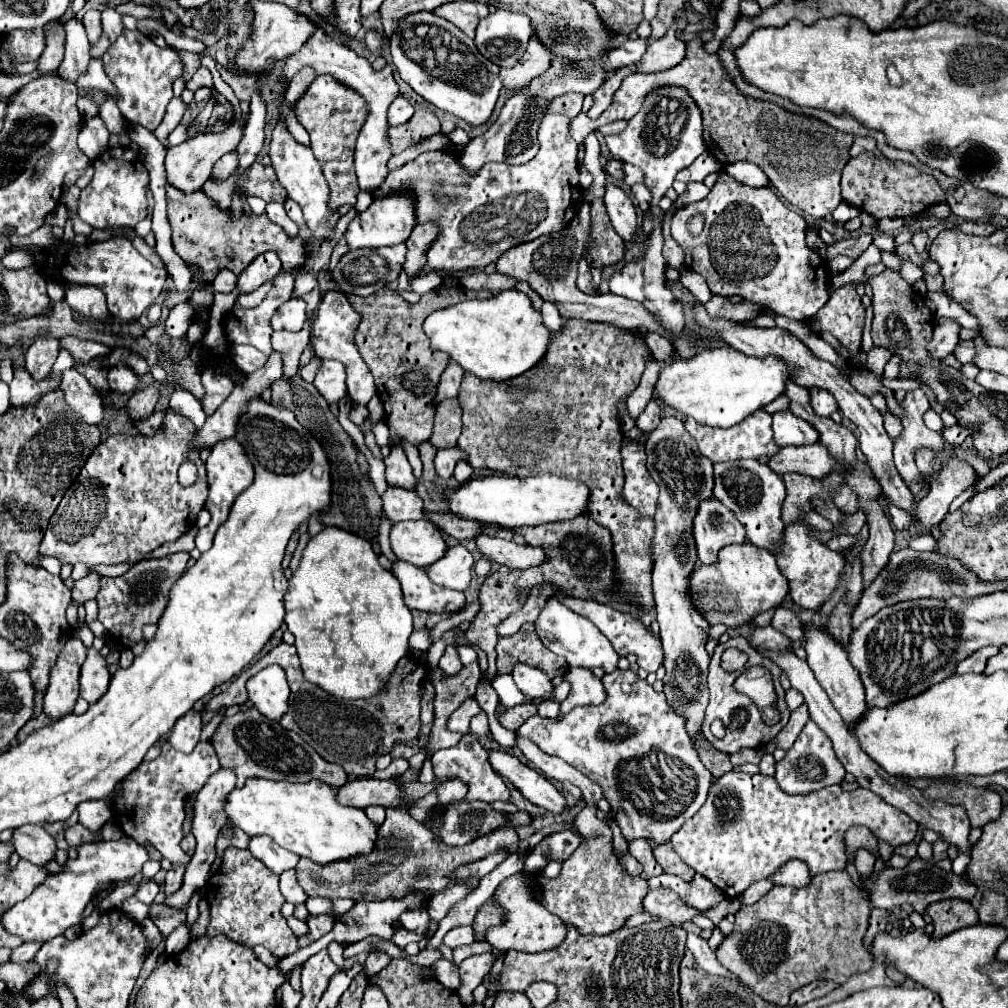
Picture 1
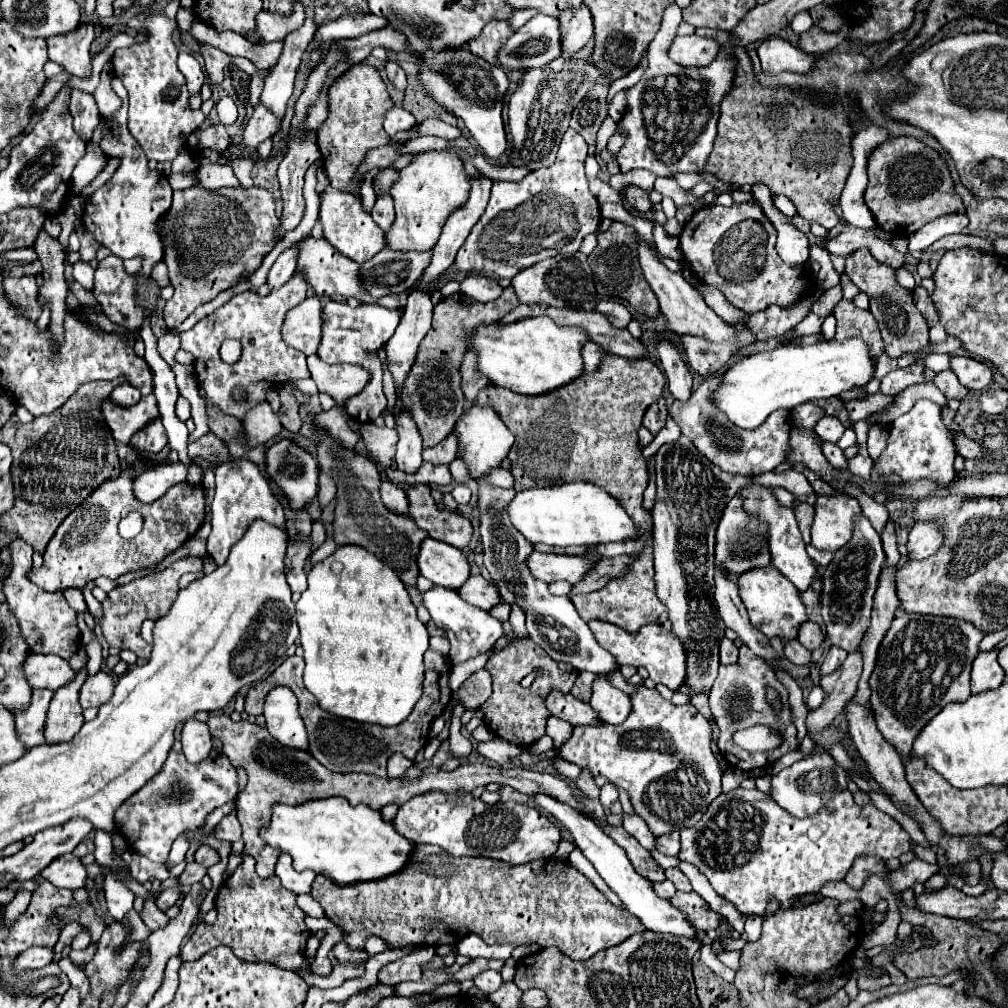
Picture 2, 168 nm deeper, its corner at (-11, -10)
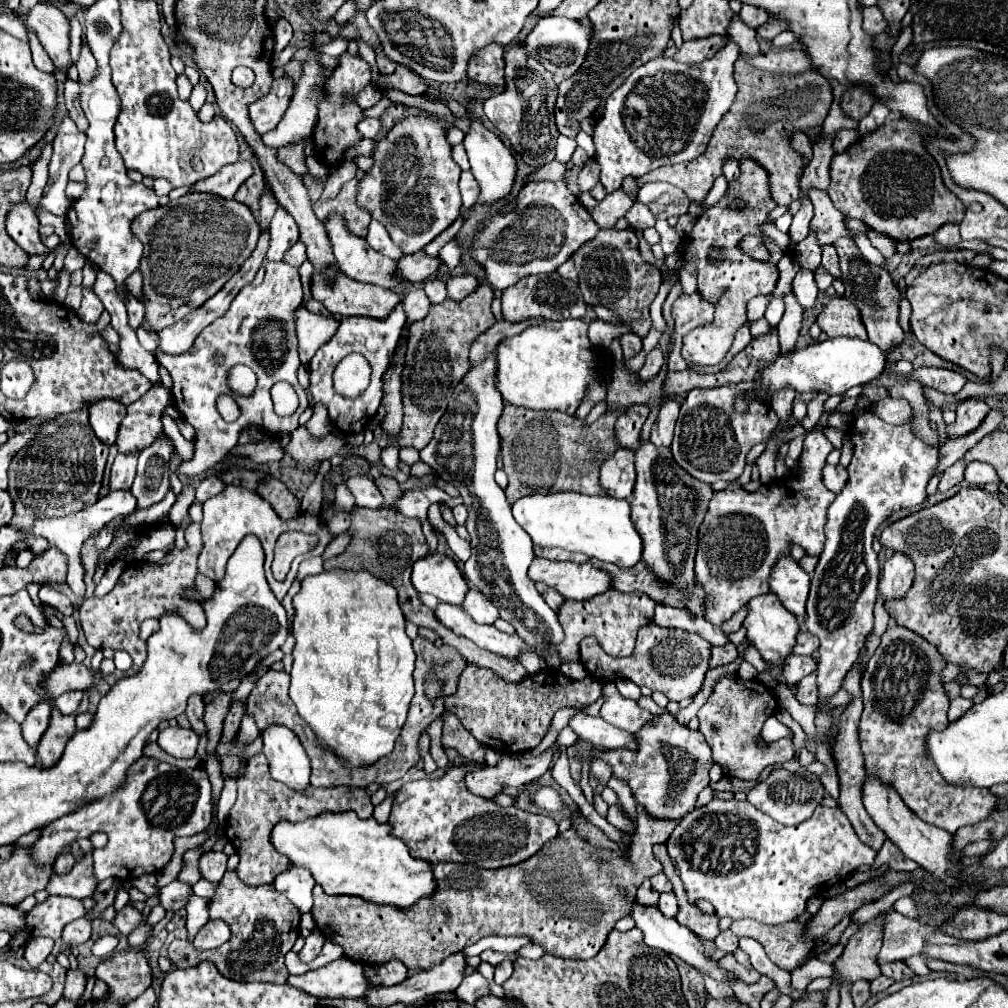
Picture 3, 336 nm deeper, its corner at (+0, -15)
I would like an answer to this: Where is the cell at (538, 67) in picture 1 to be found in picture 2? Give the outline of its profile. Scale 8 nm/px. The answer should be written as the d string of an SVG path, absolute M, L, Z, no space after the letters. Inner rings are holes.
M582 3L578 9L566 9L560 13L560 23L564 27L564 57L572 57L576 51L580 51L588 39L592 39L594 27L592 27L592 13Z

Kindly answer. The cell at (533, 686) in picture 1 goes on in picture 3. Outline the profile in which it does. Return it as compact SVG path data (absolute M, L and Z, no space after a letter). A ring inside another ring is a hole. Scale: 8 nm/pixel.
M579 710L569 720L569 726L579 736L579 740L591 742L595 746L603 746L603 748L629 748L629 750L637 748L637 742L633 740L633 734L611 726L601 716L589 716L589 714Z

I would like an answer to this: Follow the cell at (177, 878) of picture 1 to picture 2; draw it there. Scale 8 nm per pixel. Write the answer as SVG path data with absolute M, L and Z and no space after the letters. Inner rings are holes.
M188 863L186 865L186 869L184 869L184 873L178 877L178 881L180 881L180 885L182 887L186 887L186 885L194 885L196 881L202 881L206 877L206 867L202 867L200 863Z

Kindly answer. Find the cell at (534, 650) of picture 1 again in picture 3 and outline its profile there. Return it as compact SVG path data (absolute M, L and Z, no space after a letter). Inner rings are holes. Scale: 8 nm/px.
M467 664L459 676L459 686L453 696L445 698L445 708L453 712L465 730L469 730L479 744L501 754L517 754L533 750L551 724L553 714L563 706L585 708L593 704L603 692L603 682L587 676L581 682L569 680L559 670L547 668L537 674L525 676L521 682L505 682L491 668Z

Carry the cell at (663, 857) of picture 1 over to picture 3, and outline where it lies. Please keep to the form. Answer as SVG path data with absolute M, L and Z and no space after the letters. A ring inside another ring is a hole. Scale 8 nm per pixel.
M663 872L651 878L651 886L653 886L657 892L671 892L671 888L673 888L671 882L669 882L669 878L667 878Z

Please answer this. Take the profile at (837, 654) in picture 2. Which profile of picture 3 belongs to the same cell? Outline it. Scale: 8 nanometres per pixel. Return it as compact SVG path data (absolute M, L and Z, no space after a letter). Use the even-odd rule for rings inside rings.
M811 672L809 676L805 676L799 684L797 684L797 700L801 702L801 704L817 704L817 676L815 676L815 672Z

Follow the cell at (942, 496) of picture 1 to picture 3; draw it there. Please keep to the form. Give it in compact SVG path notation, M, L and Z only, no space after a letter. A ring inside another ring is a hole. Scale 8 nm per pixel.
M895 552L883 564L883 576L879 580L879 592L883 600L901 598L909 590L913 576L915 576L915 568L909 556L905 556L903 552Z

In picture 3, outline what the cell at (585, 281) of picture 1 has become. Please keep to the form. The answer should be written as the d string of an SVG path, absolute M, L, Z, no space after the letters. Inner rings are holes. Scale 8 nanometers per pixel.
M621 334L619 342L621 342L625 358L633 358L641 350L641 338L635 334Z

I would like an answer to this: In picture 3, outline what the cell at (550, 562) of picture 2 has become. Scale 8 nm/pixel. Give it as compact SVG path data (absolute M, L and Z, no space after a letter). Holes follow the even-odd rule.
M535 558L529 566L529 578L533 582L543 582L573 600L589 600L611 588L609 574L595 568L591 562L575 564Z

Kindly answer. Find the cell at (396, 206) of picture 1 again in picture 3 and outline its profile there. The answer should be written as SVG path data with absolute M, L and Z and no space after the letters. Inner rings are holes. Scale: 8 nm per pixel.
M405 118L378 141L373 158L373 168L359 182L357 202L387 228L391 240L403 254L423 250L461 210L461 194L457 188L461 168L451 158L451 146L445 140L443 124L435 118Z

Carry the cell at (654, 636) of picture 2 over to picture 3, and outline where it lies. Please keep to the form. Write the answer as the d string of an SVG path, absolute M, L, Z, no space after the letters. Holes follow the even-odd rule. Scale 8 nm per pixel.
M655 622L639 628L635 650L627 658L617 658L605 654L605 650L593 640L593 636L581 640L581 664L587 668L591 676L603 682L613 682L617 678L633 680L637 686L647 686L651 690L663 692L669 700L693 698L701 688L705 672L709 670L709 652L711 644L703 640L699 634L691 634L679 628L659 628Z

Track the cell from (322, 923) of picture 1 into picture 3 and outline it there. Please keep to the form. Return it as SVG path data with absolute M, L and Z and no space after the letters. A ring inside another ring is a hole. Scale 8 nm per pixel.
M347 956L337 958L317 970L309 970L301 976L289 976L289 984L299 990L309 992L315 998L361 998L369 990L367 980L363 978L363 966L359 962L349 960Z

